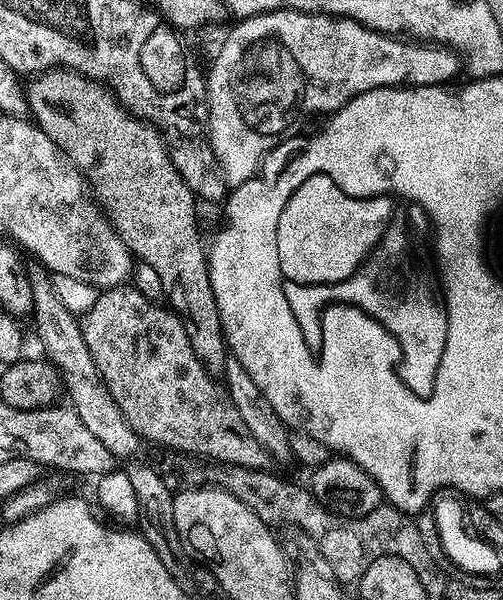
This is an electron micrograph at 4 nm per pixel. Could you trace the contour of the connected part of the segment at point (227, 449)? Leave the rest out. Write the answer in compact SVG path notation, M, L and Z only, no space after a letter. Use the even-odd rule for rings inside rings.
M126 284L98 293L95 304L80 319L81 335L87 340L87 348L91 348L91 360L95 360L95 368L99 368L99 376L103 376L107 384L107 392L115 396L115 404L119 404L130 428L146 443L158 442L169 452L204 456L227 466L266 469L270 465L270 452L251 434L251 428L243 424L243 416L239 416L239 408L231 404L224 385L195 356L191 340L187 340L184 321L162 306L144 298L133 284Z

